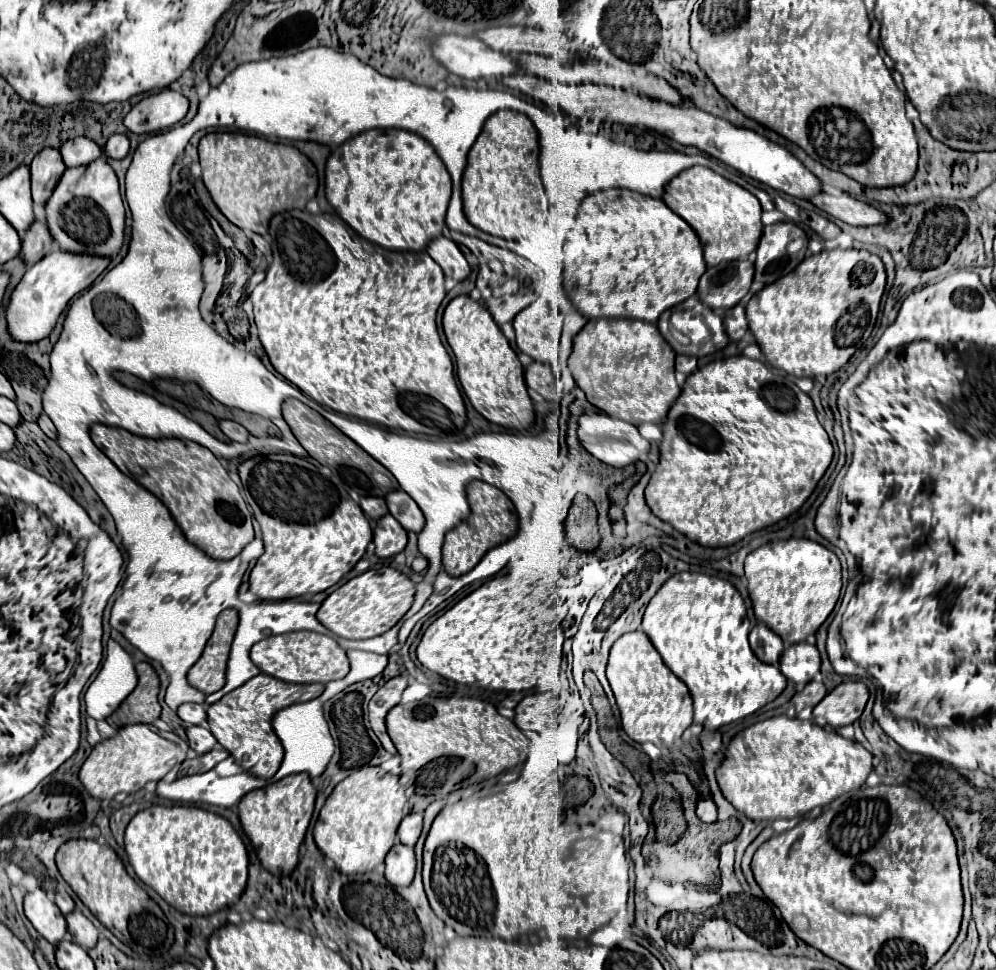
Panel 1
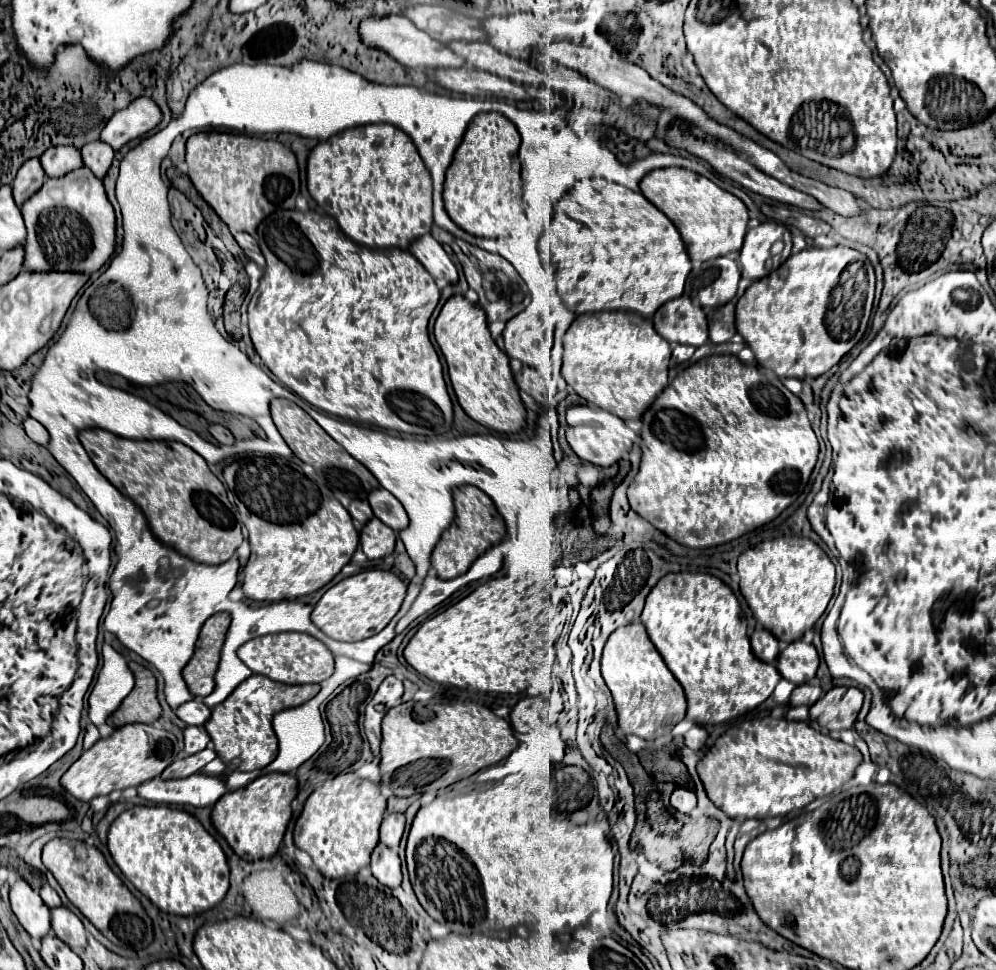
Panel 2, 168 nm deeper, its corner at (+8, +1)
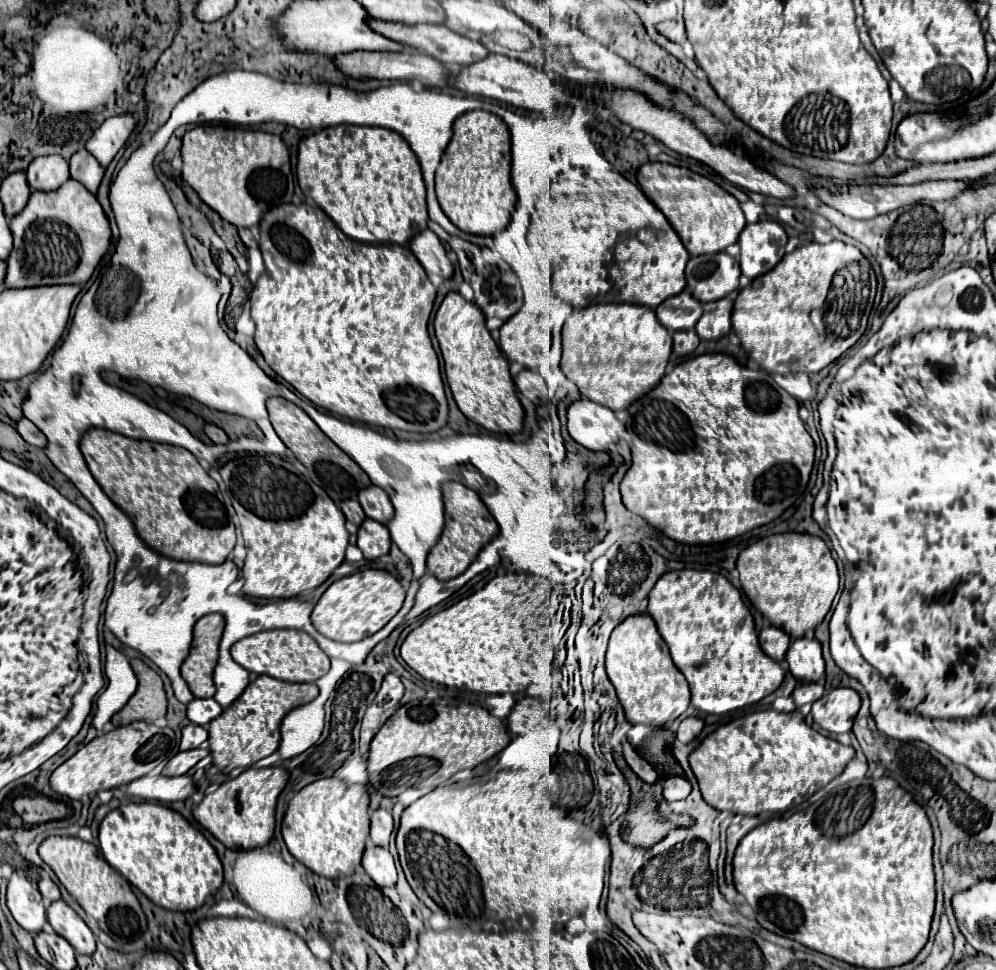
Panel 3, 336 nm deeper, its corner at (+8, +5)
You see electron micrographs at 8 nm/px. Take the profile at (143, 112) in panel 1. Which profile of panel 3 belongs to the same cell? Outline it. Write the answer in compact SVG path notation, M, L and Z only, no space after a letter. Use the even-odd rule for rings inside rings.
M131 115L109 117L103 121L99 129L95 129L85 149L99 161L101 167L107 167L117 155L117 151L125 145L133 127L135 127L135 119Z

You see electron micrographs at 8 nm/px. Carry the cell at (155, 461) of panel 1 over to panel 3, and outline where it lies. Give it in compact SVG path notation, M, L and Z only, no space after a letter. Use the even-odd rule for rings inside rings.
M89 429L81 439L81 453L105 495L129 515L137 535L159 555L221 565L233 551L235 525L227 519L221 491L189 451Z

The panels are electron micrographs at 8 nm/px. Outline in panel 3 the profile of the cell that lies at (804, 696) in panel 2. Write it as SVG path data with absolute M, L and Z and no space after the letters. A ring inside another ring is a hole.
M799 683L793 691L795 707L803 707L805 703L815 703L823 695L823 685L819 683Z

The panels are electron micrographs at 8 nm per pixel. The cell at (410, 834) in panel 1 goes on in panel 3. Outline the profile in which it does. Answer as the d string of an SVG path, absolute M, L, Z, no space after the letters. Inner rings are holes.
M377 809L371 815L371 833L369 839L379 847L389 847L389 837L393 831L393 817L385 809Z

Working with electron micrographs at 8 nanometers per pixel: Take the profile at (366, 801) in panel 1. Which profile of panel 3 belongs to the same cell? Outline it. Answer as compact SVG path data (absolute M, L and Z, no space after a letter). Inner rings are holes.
M337 777L319 779L303 787L287 805L281 835L289 853L327 879L349 877L361 863L369 835L369 795L365 785L347 785Z

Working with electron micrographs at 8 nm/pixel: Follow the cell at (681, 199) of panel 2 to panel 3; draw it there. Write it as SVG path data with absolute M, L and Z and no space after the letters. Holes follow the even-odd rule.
M645 163L637 169L637 181L645 197L669 219L691 255L719 253L725 251L725 247L737 243L737 237L745 227L745 215L739 207L739 201L711 179L687 167Z

